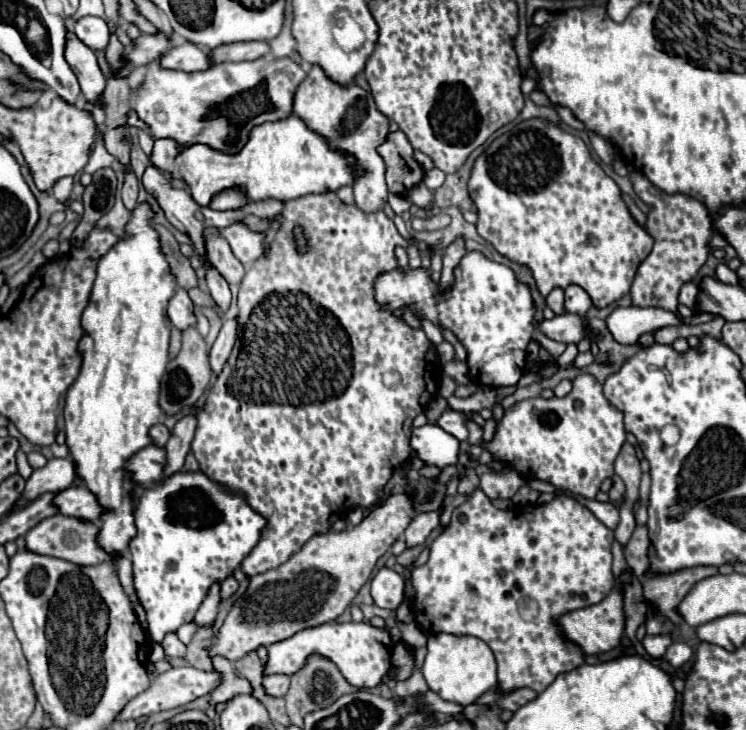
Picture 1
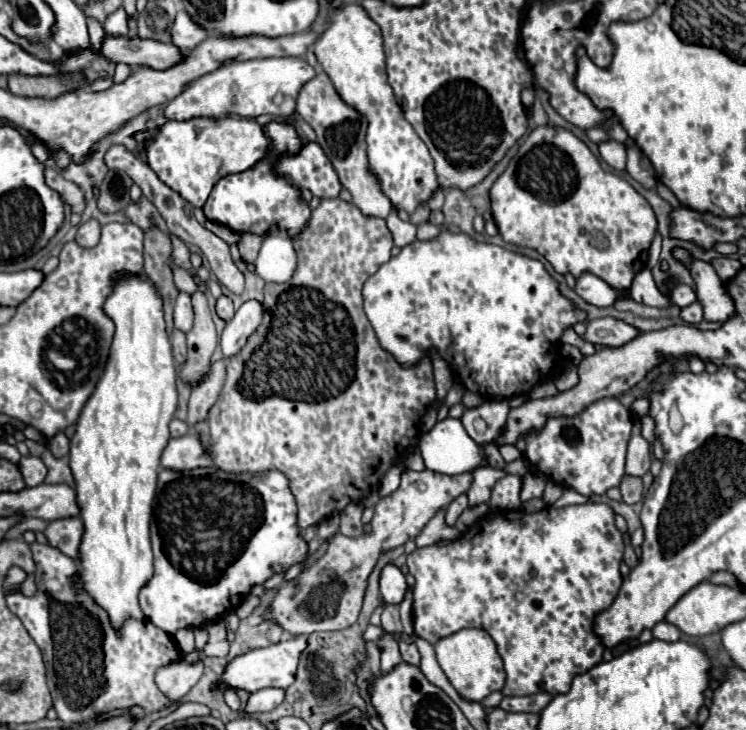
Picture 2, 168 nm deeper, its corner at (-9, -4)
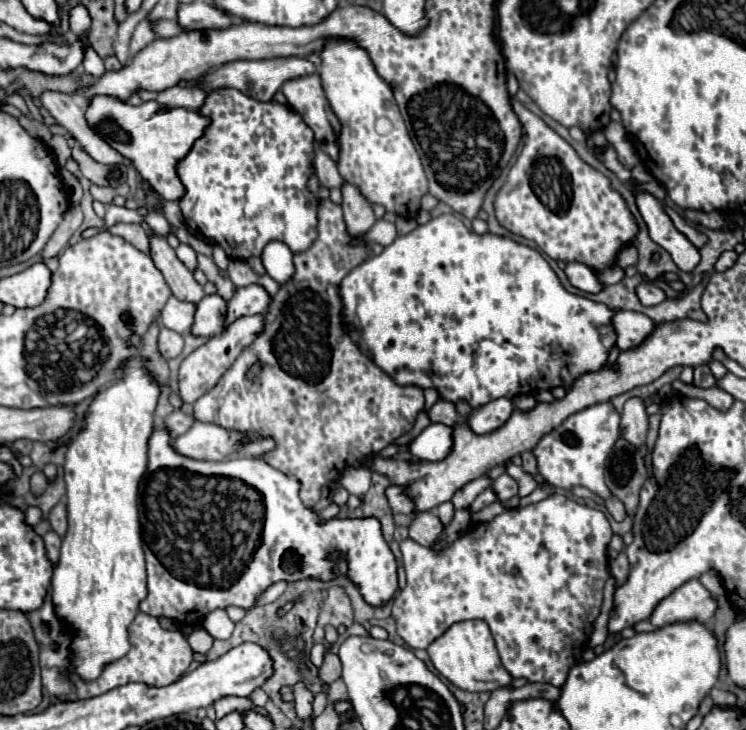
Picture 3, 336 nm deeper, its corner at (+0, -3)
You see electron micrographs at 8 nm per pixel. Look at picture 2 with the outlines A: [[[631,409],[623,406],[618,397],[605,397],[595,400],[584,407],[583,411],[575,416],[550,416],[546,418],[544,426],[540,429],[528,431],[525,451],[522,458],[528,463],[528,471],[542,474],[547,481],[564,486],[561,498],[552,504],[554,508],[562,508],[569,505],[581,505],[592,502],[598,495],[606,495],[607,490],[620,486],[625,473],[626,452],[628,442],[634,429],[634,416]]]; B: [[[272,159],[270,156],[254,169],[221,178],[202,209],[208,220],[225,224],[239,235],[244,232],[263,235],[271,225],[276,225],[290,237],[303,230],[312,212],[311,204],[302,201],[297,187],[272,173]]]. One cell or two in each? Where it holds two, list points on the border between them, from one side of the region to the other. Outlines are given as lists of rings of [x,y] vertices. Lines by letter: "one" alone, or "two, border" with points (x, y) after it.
A: two, border (564, 489), (570, 487), (592, 498)
B: one

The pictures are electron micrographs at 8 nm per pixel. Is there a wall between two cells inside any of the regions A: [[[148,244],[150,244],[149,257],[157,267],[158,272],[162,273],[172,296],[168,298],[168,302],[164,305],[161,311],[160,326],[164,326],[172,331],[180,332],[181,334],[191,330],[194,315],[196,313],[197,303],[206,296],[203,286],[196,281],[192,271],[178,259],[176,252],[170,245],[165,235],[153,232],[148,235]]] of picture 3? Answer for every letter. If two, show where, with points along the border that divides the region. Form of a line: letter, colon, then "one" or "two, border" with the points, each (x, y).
A: two, border (172, 295), (179, 300), (187, 300), (196, 304)

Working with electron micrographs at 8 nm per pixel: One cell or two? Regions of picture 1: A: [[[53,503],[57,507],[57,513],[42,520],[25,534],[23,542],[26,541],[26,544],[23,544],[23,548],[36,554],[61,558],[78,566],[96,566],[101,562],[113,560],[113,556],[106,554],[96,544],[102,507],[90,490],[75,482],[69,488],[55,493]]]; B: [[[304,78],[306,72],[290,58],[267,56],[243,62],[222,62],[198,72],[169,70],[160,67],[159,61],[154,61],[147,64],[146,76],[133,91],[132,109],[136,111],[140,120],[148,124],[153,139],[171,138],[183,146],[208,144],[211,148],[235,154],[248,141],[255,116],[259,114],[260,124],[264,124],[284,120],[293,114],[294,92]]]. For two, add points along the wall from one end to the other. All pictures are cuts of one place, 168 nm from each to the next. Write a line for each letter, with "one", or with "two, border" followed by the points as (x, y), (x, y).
A: two, border (56, 513), (79, 517), (98, 525)
B: one

